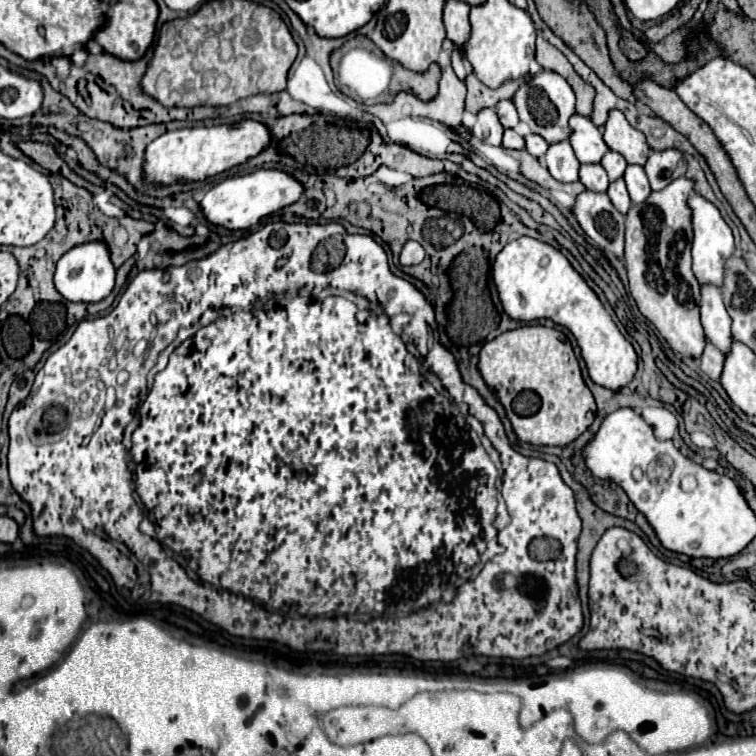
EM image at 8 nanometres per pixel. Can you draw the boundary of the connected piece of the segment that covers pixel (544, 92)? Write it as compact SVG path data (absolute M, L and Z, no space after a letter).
M541 69L539 73L521 81L519 89L515 91L513 105L517 107L519 119L523 123L527 123L533 133L541 135L547 143L555 143L555 141L569 137L567 121L575 113L575 93L559 73L553 73L549 69Z

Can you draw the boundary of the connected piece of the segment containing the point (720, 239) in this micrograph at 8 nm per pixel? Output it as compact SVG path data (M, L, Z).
M693 193L687 201L689 209L691 209L691 221L693 221L693 273L699 279L699 283L703 285L717 285L721 287L723 281L723 263L727 257L733 255L733 235L729 225L723 221L719 209L707 201L703 195Z

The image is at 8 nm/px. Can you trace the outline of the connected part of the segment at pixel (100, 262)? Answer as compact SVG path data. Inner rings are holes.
M89 241L69 249L59 261L55 271L55 287L67 301L95 303L105 299L115 285L115 267L111 263L111 253L105 241Z

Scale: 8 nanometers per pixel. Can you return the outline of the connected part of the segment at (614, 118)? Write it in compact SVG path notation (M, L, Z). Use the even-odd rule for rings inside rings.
M619 109L609 111L603 129L603 141L609 145L609 149L621 153L627 159L627 163L645 165L649 157L649 145L645 141L645 135L633 129L633 125L629 125L629 121Z

